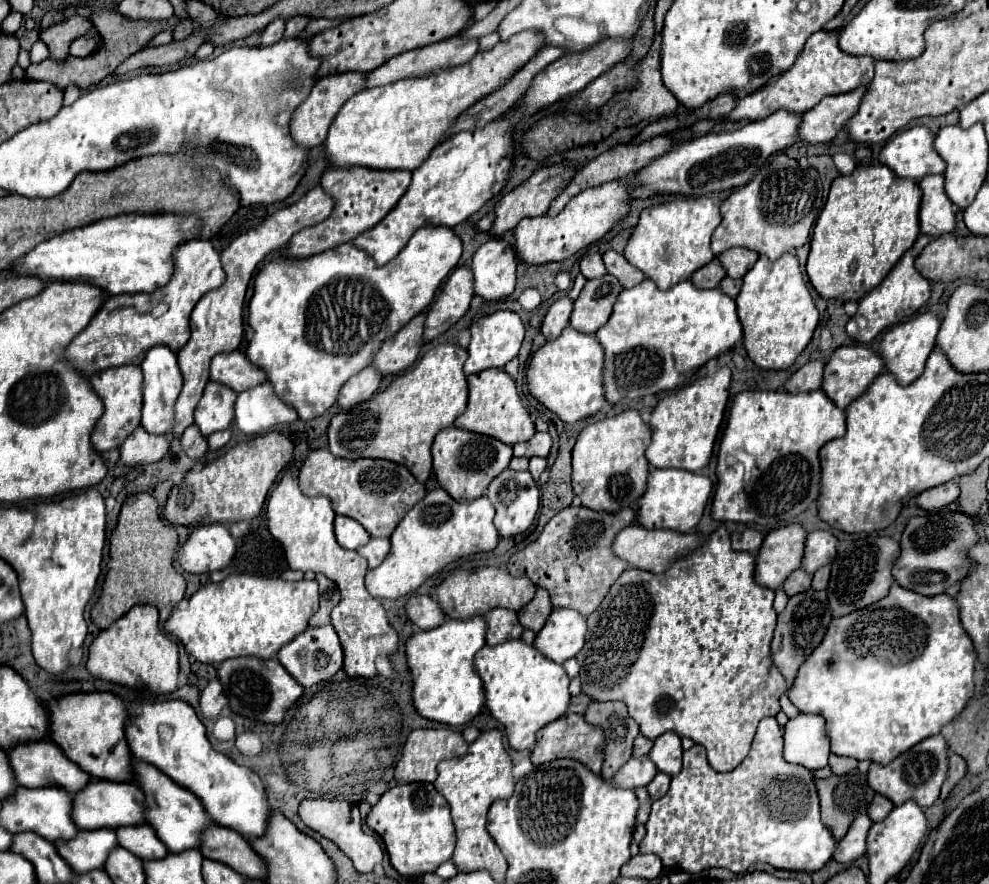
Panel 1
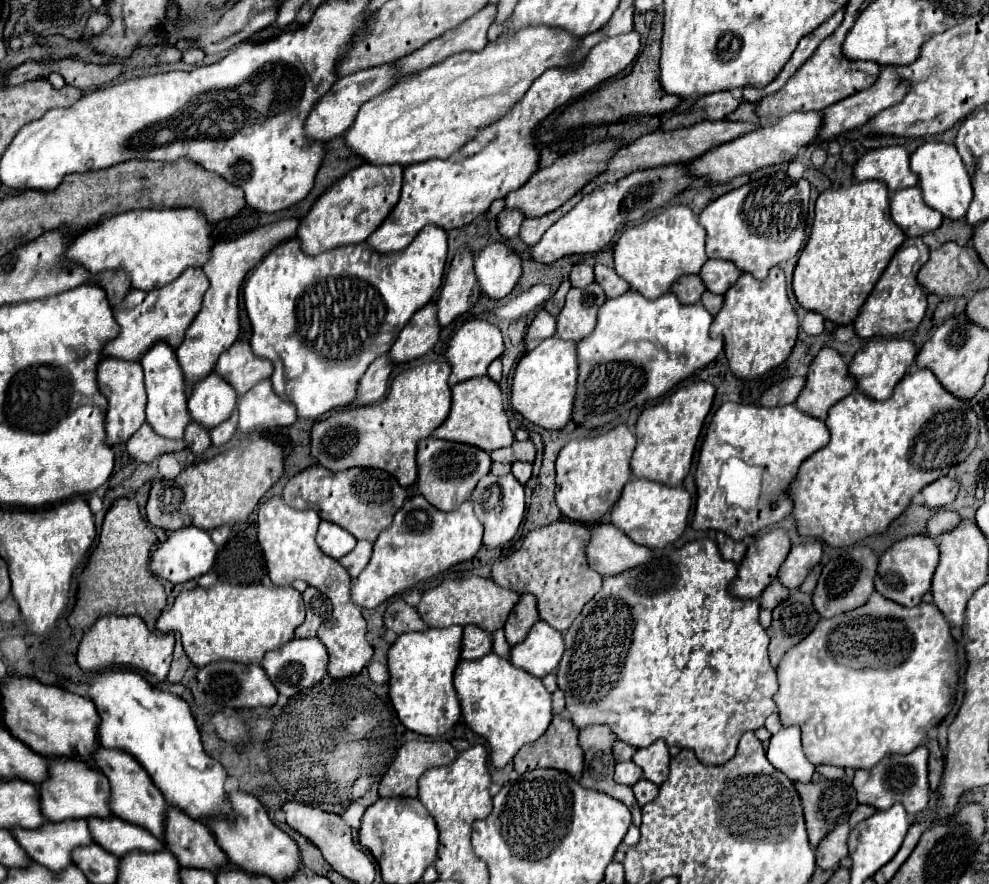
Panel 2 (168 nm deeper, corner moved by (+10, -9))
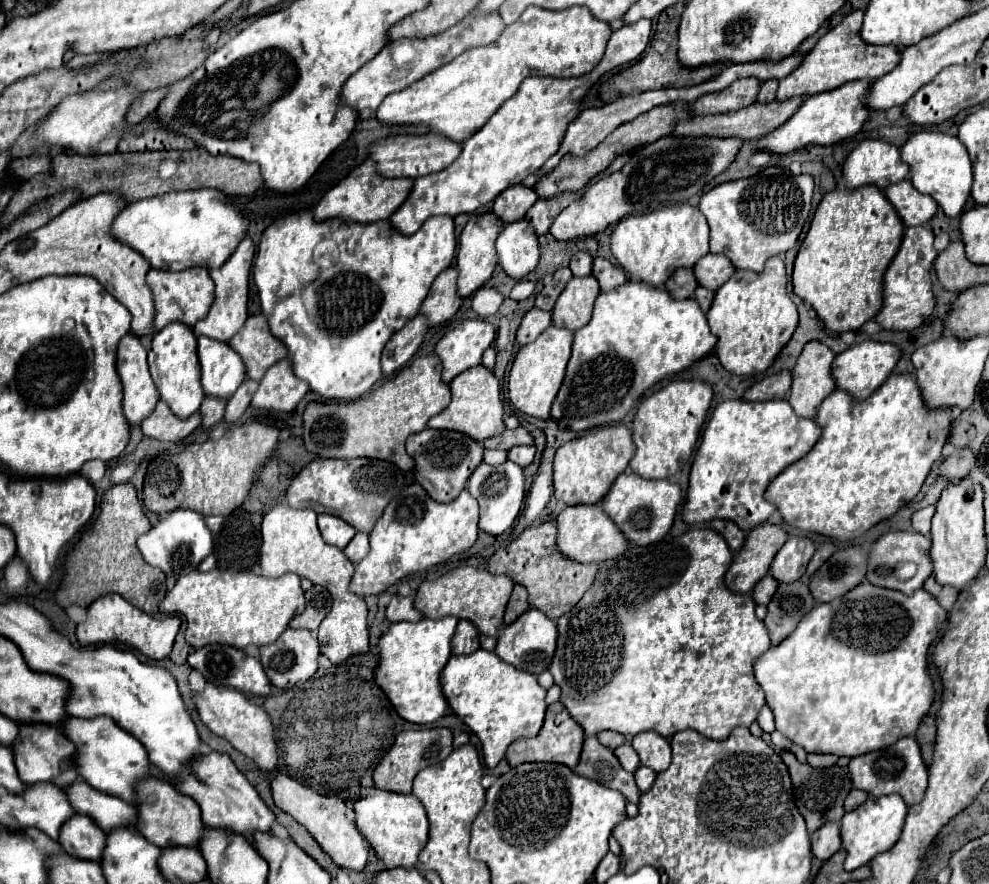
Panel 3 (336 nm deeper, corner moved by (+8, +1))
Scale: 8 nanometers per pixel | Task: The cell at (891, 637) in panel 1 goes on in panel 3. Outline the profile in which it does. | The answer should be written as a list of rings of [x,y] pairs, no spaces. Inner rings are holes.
[[[860,582],[850,594],[826,604],[816,604],[790,636],[770,646],[770,650],[754,660],[754,676],[766,694],[776,730],[792,738],[792,742],[806,752],[848,758],[886,748],[898,742],[898,738],[914,736],[920,720],[934,702],[934,686],[926,670],[926,656],[944,622],[946,610],[924,588],[906,596],[898,590]]]

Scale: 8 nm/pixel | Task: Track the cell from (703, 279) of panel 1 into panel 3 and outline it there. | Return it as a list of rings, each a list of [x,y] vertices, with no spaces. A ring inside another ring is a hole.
[[[678,268],[664,284],[664,288],[670,292],[670,296],[674,300],[684,300],[684,298],[692,298],[694,290],[696,290],[698,282],[694,278],[694,272],[690,268]]]

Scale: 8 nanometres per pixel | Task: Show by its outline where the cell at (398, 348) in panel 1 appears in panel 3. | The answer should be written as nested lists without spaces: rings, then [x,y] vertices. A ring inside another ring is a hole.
[[[456,266],[442,270],[438,274],[438,278],[434,280],[434,284],[420,308],[420,314],[424,314],[428,318],[430,326],[438,326],[438,324],[450,320],[458,312],[462,298],[458,298],[456,280],[458,280]]]

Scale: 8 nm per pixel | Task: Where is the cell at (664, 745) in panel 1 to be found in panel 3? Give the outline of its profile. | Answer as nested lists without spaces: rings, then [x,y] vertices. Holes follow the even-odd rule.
[[[640,732],[632,740],[634,750],[640,756],[640,762],[654,772],[664,772],[670,766],[670,744],[658,732]]]

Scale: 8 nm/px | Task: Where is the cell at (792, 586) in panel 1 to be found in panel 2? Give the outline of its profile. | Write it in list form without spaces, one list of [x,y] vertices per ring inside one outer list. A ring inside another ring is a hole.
[[[776,580],[776,582],[772,582],[772,584],[762,592],[762,596],[760,596],[760,606],[762,606],[762,608],[768,608],[768,610],[774,610],[782,600],[788,598],[788,594],[790,594],[790,590]]]

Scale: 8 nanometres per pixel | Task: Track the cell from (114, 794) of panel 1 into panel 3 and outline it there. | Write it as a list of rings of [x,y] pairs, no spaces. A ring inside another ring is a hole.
[[[20,724],[18,740],[14,742],[14,762],[18,768],[18,774],[24,784],[36,784],[36,782],[52,782],[60,788],[70,786],[80,776],[74,770],[74,746],[62,736],[62,732],[56,726],[42,726],[42,724]]]

